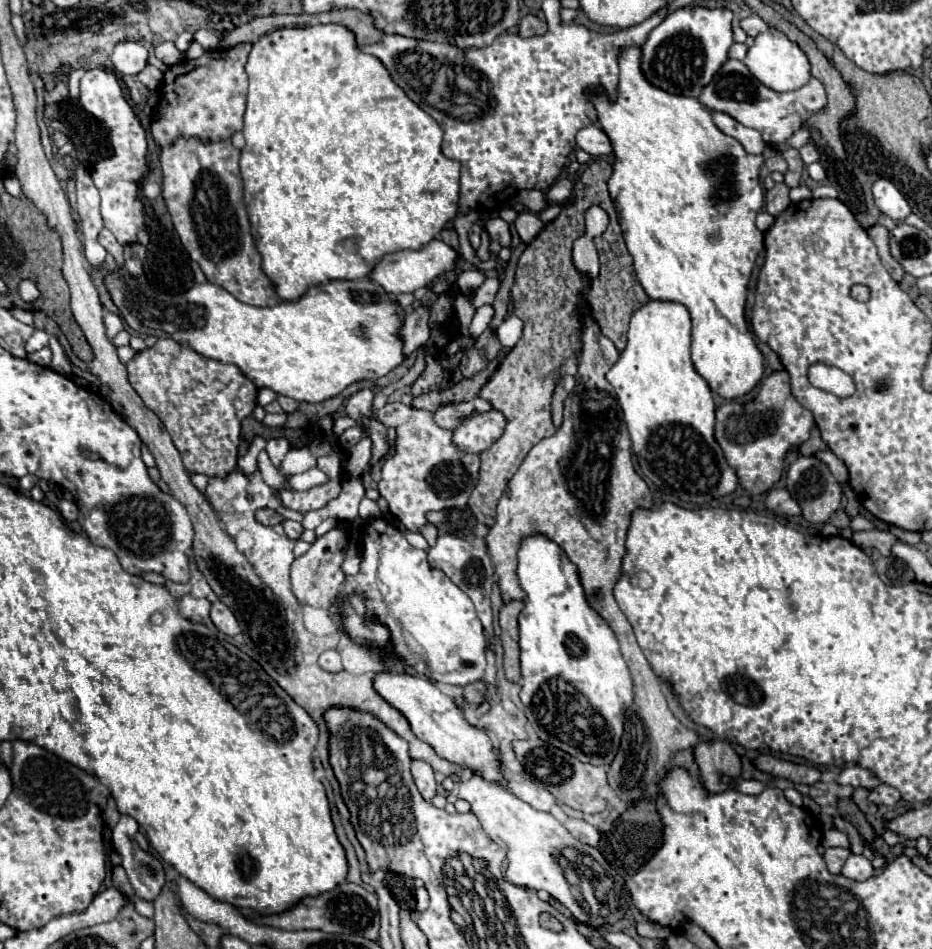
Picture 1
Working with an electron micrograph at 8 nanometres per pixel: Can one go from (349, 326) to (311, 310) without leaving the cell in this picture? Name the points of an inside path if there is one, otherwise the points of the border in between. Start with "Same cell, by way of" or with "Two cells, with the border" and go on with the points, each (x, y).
Same cell, by way of (351, 322)

